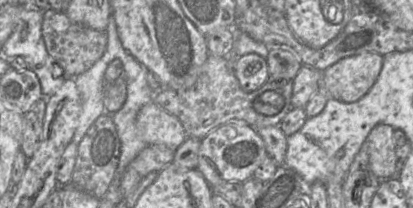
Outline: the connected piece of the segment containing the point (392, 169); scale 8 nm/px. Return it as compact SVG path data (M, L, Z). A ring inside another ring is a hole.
M377 124L366 139L370 169L379 180L397 177L393 133L392 126Z

